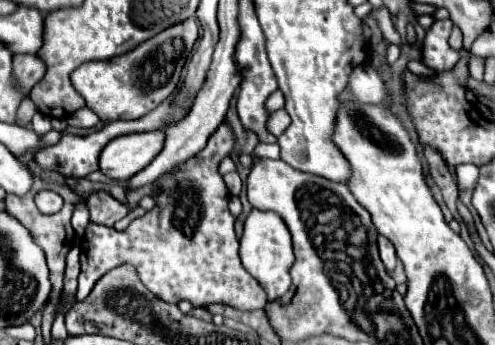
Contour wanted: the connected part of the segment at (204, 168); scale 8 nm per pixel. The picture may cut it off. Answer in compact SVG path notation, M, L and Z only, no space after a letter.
M223 122L219 130L209 138L207 146L183 166L177 166L171 174L165 174L157 182L157 206L149 210L143 218L133 220L127 230L117 232L115 228L89 224L81 244L81 274L79 274L79 288L77 288L77 302L85 300L93 290L95 282L113 270L119 264L133 264L141 276L141 282L147 286L163 302L175 304L181 300L191 302L193 306L207 306L207 304L229 304L243 310L263 310L267 304L267 296L263 286L253 278L239 260L239 240L233 228L233 214L229 212L229 192L223 184L223 178L217 172L219 162L231 152L233 148L233 132Z

